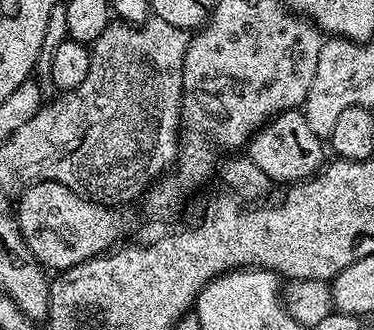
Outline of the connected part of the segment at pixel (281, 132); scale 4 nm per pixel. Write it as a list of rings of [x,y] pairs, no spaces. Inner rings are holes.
[[[301,109],[285,110],[275,115],[255,132],[248,143],[248,156],[252,164],[256,164],[256,168],[260,168],[260,172],[264,172],[264,176],[268,176],[274,184],[293,184],[314,177],[323,169],[326,154],[328,150],[323,139],[318,138],[312,128],[308,128]]]

